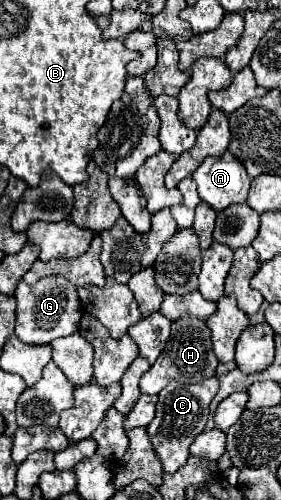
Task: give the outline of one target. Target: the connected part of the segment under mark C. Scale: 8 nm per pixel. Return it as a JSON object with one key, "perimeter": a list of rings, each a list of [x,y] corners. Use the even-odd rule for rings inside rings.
{"perimeter":[[[209,377],[197,385],[183,385],[183,383],[173,381],[159,393],[157,413],[155,413],[155,419],[147,427],[147,433],[149,433],[149,441],[157,457],[163,463],[165,473],[175,473],[181,465],[185,465],[189,457],[187,437],[191,435],[191,443],[193,443],[193,439],[205,429],[207,415],[209,415],[209,403],[213,401],[217,389],[219,389],[217,377]]]}

